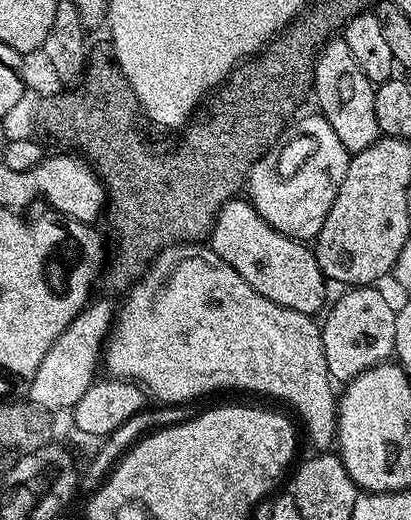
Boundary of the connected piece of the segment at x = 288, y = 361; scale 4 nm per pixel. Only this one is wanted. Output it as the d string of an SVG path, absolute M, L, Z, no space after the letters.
M190 246L185 249L186 253L175 262L174 268L166 272L165 259L159 258L146 269L145 274L138 280L133 281L132 287L125 293L122 308L117 309L114 317L114 327L111 328L109 336L106 337L104 345L104 368L111 377L132 380L141 386L147 393L155 396L155 401L165 402L170 406L182 406L186 400L194 400L197 396L202 396L205 392L218 392L221 388L239 388L242 392L263 392L266 396L275 396L278 400L283 400L288 407L294 408L293 415L306 427L306 436L310 439L310 444L315 453L328 452L335 447L338 434L338 410L336 407L336 388L332 383L332 377L328 370L328 362L324 358L324 342L322 341L322 330L319 321L314 316L305 316L296 310L288 310L288 306L280 306L264 294L260 294L232 266L228 266L226 261L219 254L214 252L210 246Z

